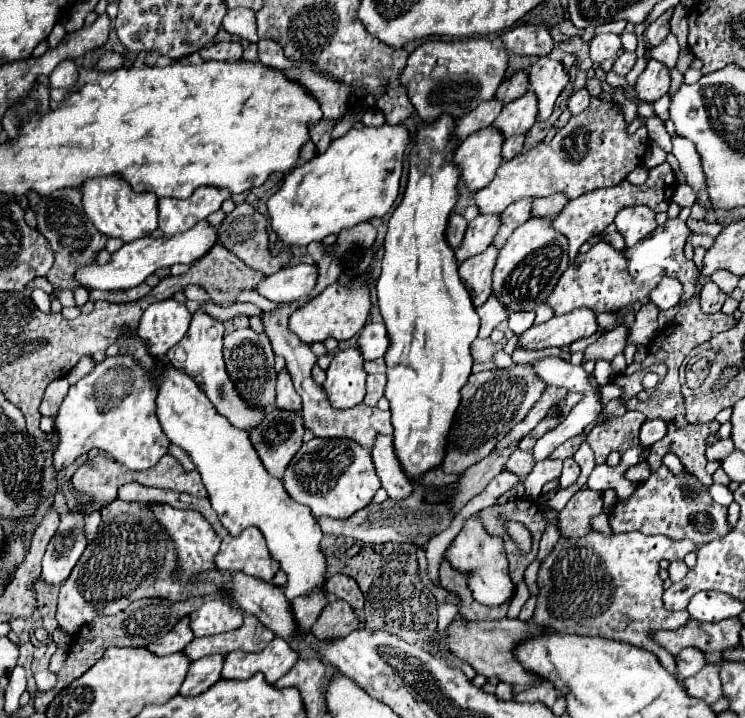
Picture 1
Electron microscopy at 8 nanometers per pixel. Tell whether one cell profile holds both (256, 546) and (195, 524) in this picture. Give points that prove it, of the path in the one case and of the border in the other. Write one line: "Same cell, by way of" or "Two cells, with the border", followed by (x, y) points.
Two cells, with the border (218, 571), (216, 564), (214, 563), (214, 557), (218, 554), (219, 548), (221, 547), (221, 538)

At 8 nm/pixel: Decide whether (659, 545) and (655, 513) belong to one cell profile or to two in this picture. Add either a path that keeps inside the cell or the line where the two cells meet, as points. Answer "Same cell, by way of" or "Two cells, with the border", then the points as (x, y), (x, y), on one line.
Two cells, with the border (613, 534), (622, 534), (634, 531), (643, 533), (644, 535), (651, 536), (662, 534), (673, 540), (693, 541), (697, 545), (697, 548)

